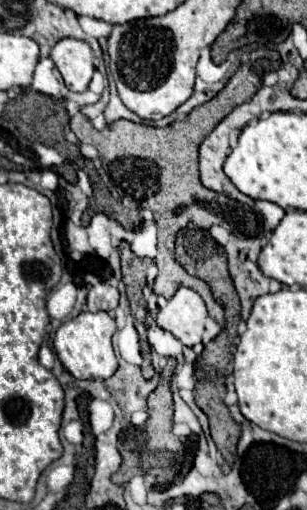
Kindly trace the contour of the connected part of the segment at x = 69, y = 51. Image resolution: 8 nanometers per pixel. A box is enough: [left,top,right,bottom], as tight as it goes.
[51,38,95,92]

